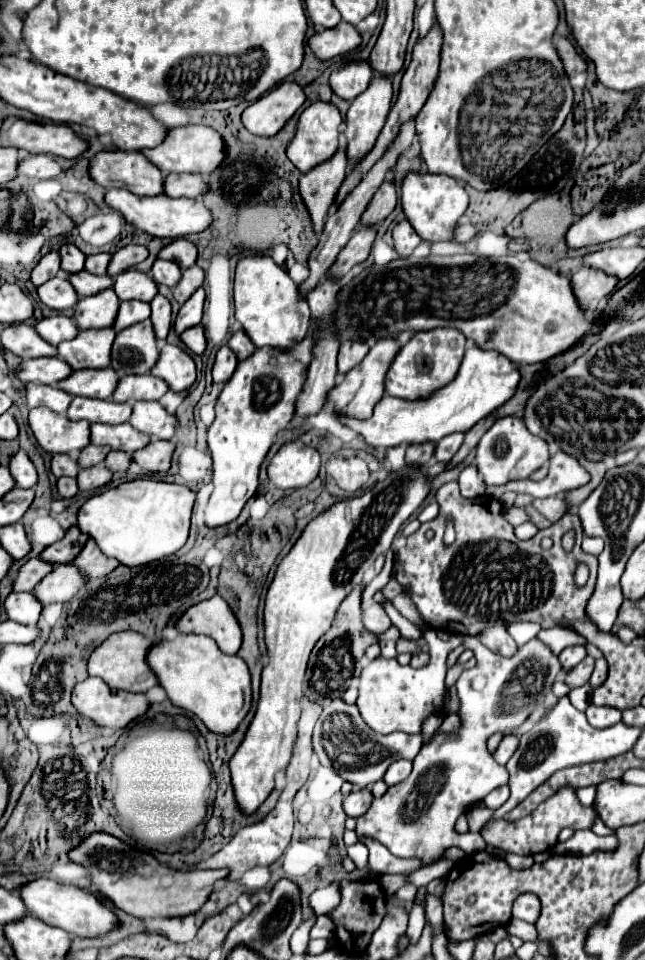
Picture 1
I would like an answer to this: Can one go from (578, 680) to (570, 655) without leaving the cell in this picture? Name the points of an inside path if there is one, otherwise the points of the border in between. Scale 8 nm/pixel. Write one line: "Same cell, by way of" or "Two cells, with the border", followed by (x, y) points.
Two cells, with the border (562, 675), (565, 675), (572, 667), (575, 667), (575, 664), (580, 663), (580, 661), (583, 661), (587, 656)

